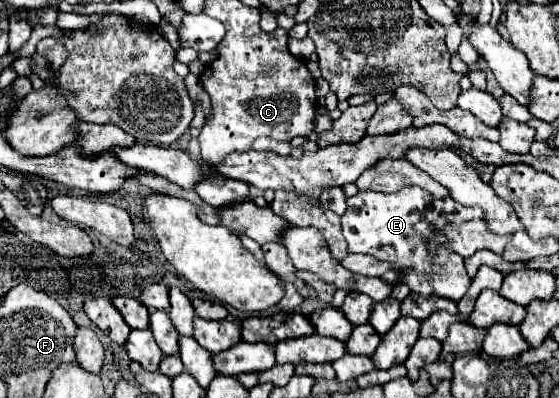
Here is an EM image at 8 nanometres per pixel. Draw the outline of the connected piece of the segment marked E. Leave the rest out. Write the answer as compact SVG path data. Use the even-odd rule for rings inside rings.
M406 186L404 190L398 190L394 194L384 194L384 192L358 192L356 196L346 200L346 212L342 216L342 234L348 242L348 252L358 252L358 254L368 254L374 256L382 262L390 262L396 266L398 272L408 272L416 270L428 278L432 284L438 278L438 266L434 264L434 256L438 248L448 248L450 240L448 234L444 232L448 226L460 226L470 220L482 220L484 210L474 208L474 206L464 206L456 202L454 198L436 198L430 192L422 190L420 186Z

